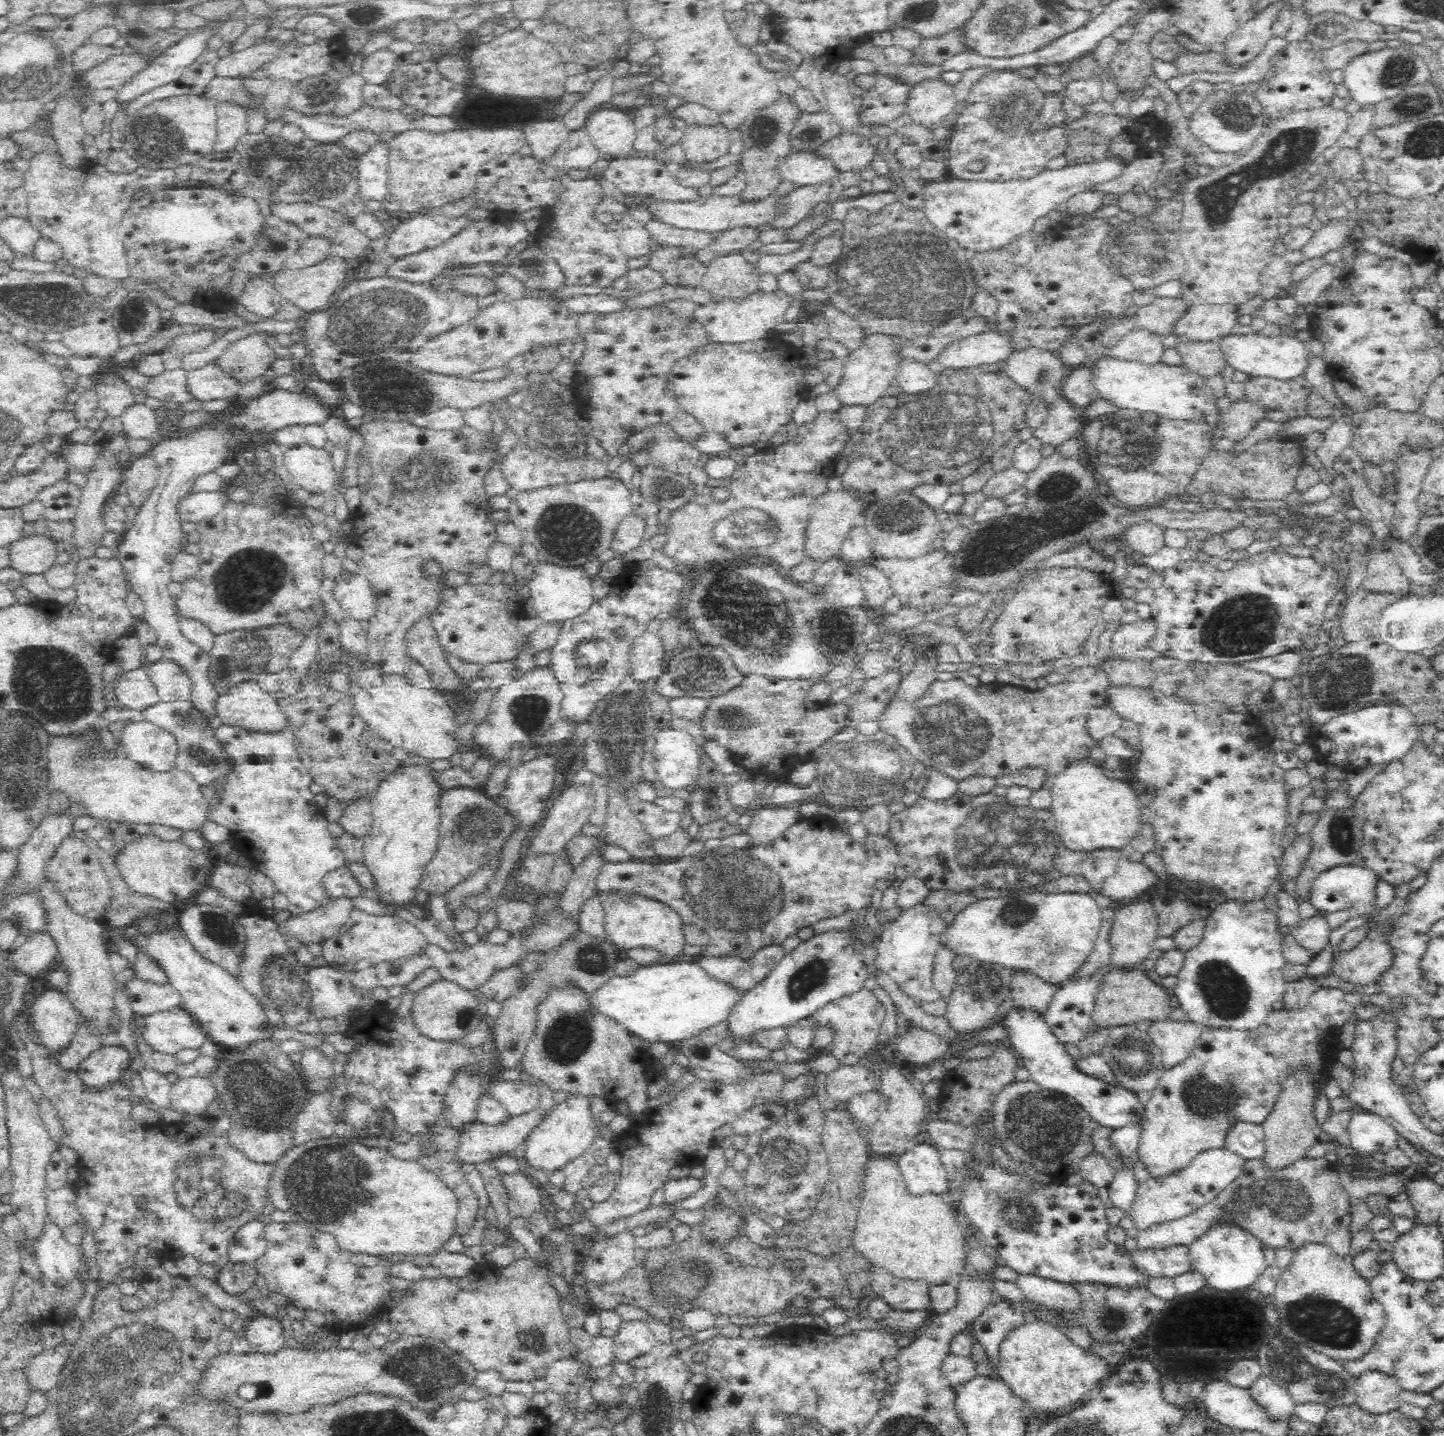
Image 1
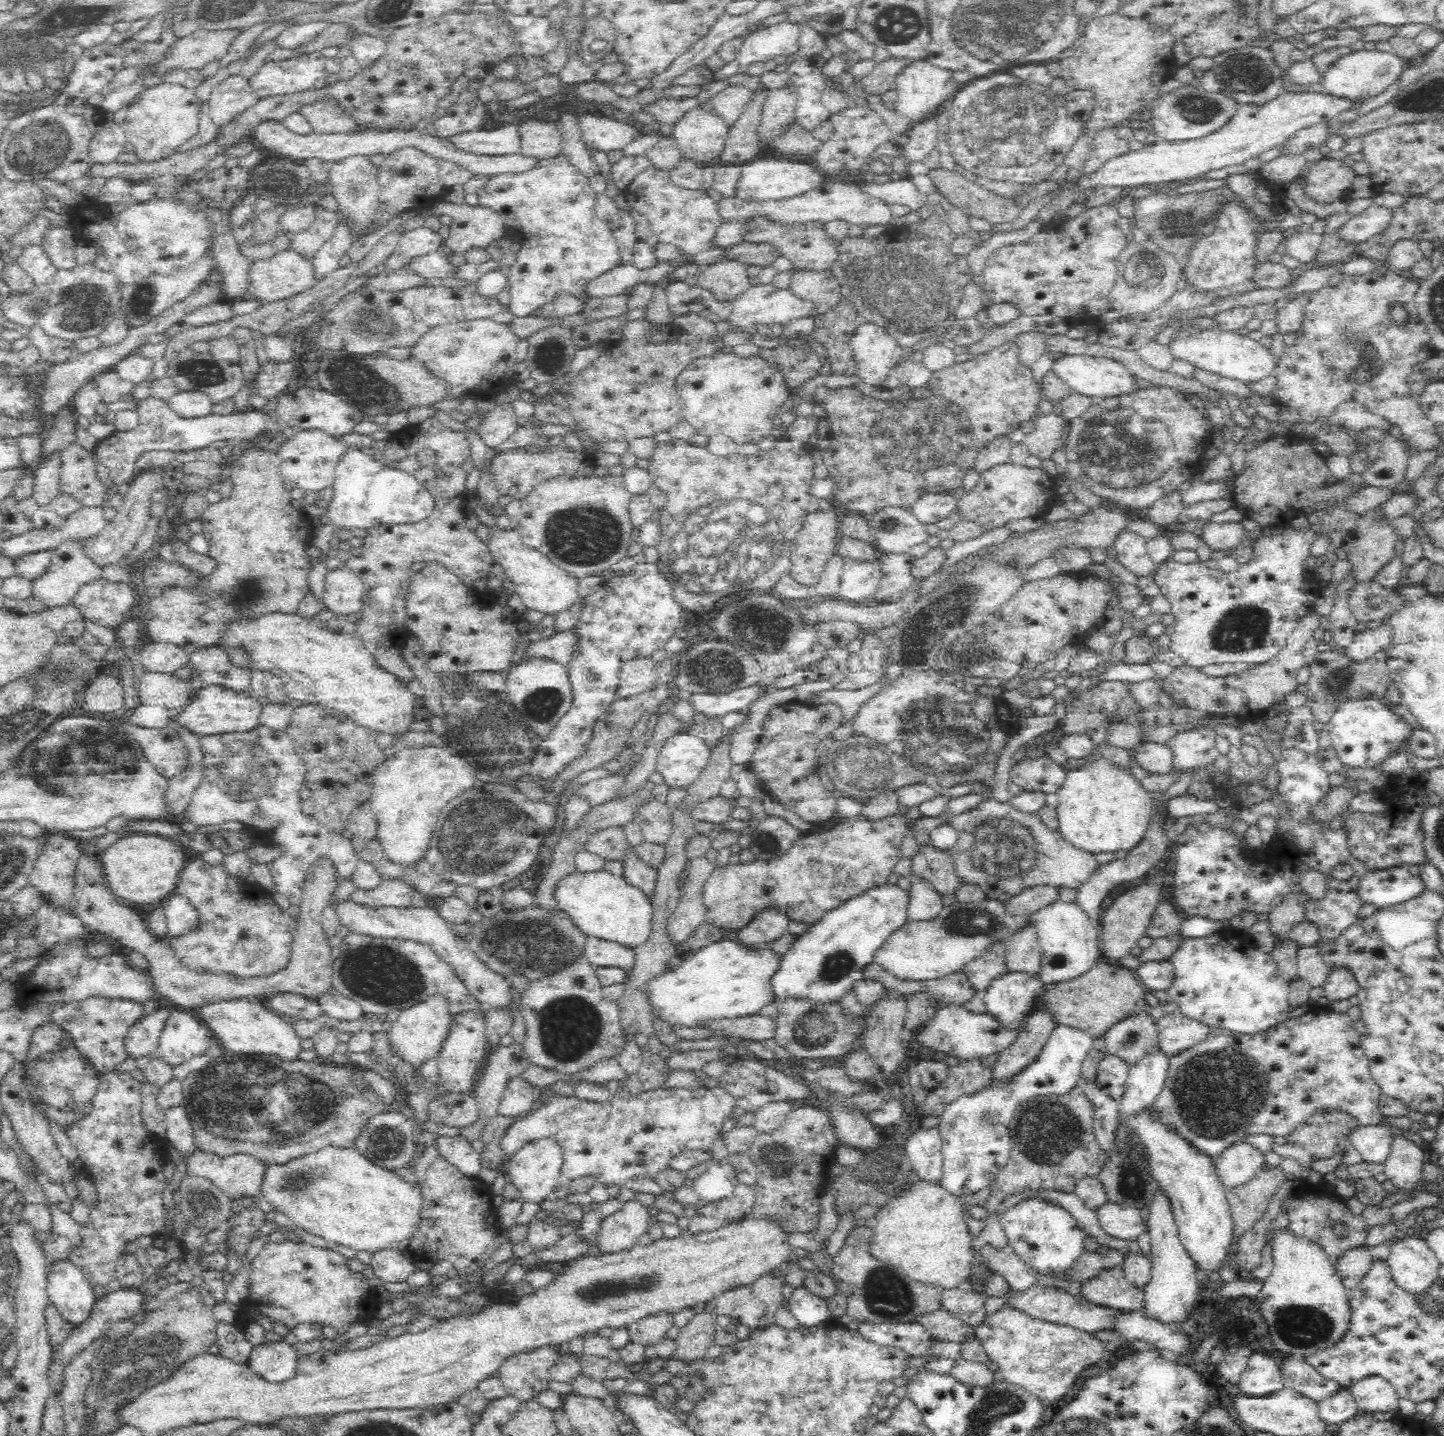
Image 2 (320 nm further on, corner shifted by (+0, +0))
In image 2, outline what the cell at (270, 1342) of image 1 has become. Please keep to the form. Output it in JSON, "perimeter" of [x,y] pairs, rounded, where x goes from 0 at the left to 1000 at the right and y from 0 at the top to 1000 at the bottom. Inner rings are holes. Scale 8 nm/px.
{"perimeter":[[[202,932],[184,934],[175,939],[171,950],[186,962],[203,960],[207,943]]]}

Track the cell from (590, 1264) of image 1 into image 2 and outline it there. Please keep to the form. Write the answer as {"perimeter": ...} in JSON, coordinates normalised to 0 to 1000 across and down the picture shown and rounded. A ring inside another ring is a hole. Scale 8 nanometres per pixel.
{"perimeter":[[[437,836],[425,845],[420,847],[413,859],[411,867],[415,873],[425,873],[436,870],[440,864],[448,858],[449,841]]]}

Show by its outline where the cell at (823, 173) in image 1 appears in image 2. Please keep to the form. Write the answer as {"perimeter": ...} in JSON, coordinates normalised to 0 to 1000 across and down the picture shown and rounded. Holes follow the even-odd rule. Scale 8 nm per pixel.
{"perimeter":[[[541,109],[532,109],[531,111],[521,111],[516,113],[514,116],[514,124],[510,135],[515,139],[540,139],[557,135],[569,128],[571,125],[564,114],[560,114],[549,110]]]}

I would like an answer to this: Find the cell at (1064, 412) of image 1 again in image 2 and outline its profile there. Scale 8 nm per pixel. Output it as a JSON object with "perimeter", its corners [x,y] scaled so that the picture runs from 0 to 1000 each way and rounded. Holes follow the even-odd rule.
{"perimeter":[[[733,285],[722,289],[718,289],[716,299],[711,302],[708,308],[713,314],[722,320],[728,320],[733,311],[737,311],[740,302],[742,294],[738,292]]]}

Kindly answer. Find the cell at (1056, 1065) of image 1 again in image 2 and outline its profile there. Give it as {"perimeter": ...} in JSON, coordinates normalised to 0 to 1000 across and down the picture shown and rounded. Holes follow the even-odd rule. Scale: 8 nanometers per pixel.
{"perimeter":[[[706,677],[694,678],[679,692],[684,706],[701,719],[709,719],[711,709],[724,692],[722,682]]]}

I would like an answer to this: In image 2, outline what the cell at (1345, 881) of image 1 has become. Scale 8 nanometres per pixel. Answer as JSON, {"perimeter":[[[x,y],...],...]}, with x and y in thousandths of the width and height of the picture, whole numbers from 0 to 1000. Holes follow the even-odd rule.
{"perimeter":[[[973,604],[947,606],[947,607],[940,612],[939,623],[944,630],[949,630],[949,631],[957,634],[980,625],[986,618],[987,617],[983,611],[978,610]]]}

